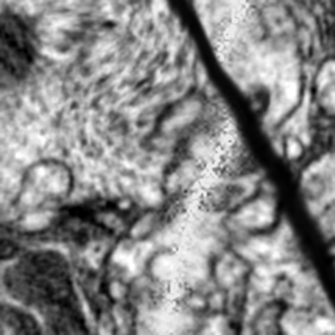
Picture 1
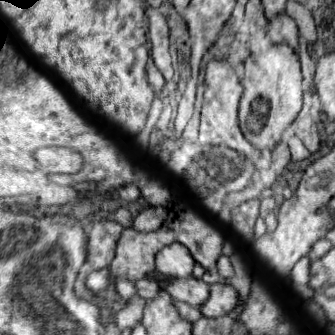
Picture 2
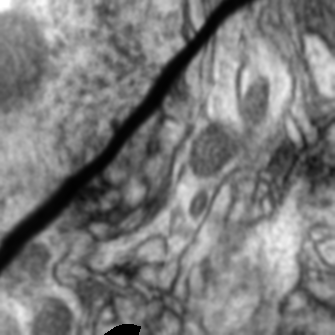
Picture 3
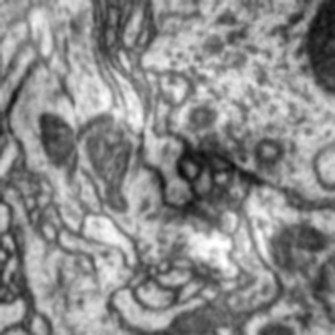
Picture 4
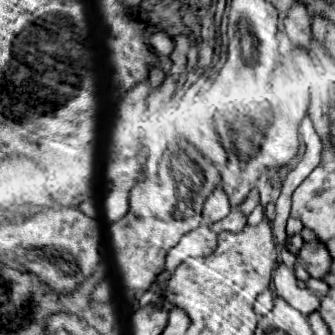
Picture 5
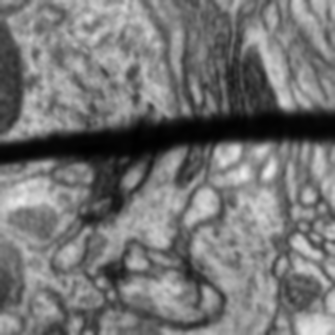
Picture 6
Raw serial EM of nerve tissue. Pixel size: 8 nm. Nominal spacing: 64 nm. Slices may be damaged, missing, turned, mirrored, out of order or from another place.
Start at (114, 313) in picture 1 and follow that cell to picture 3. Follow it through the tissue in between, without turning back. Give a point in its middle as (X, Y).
(99, 301)

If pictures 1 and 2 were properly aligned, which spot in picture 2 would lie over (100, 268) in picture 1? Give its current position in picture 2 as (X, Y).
(103, 262)

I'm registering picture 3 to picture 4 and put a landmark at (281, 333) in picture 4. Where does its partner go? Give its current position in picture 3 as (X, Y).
(54, 314)

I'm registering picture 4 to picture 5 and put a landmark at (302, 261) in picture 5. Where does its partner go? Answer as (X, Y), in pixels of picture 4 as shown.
(2, 276)

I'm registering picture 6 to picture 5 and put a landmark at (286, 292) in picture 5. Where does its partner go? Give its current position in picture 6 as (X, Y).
(302, 253)

